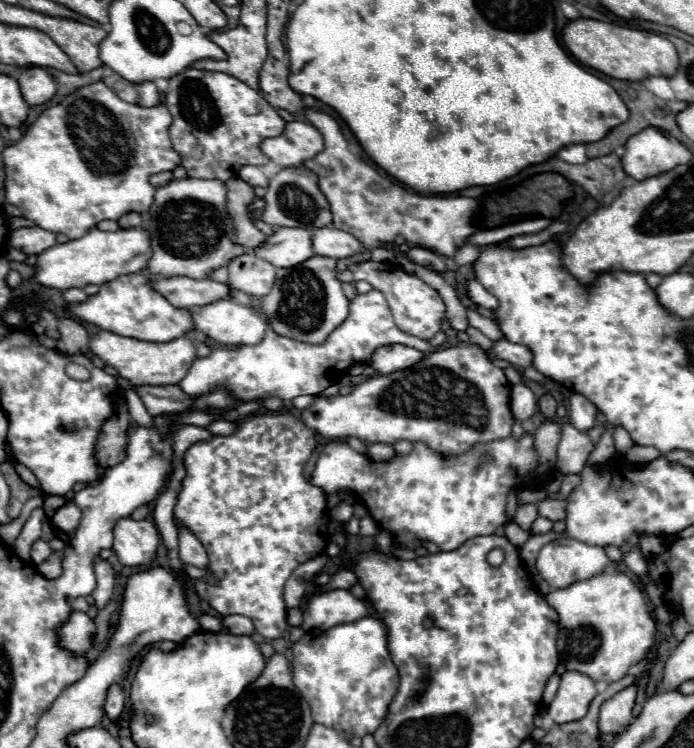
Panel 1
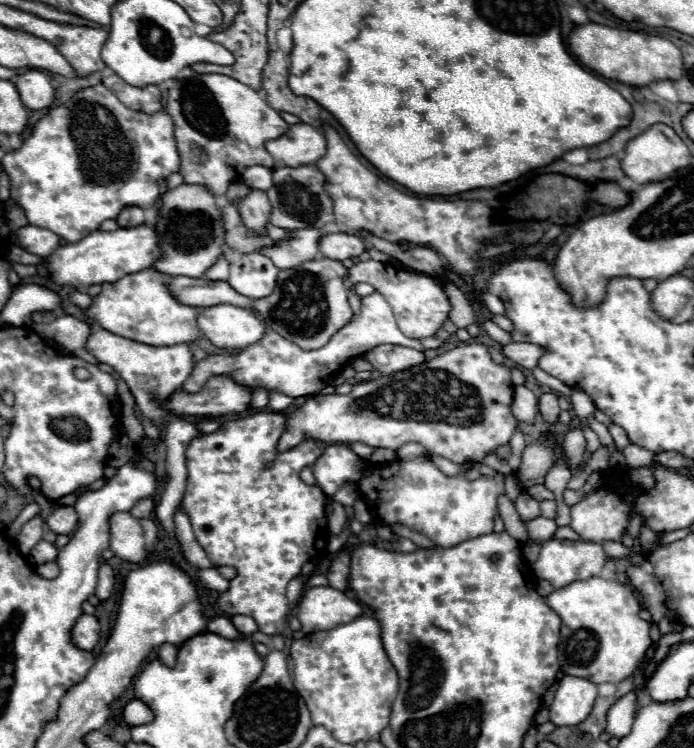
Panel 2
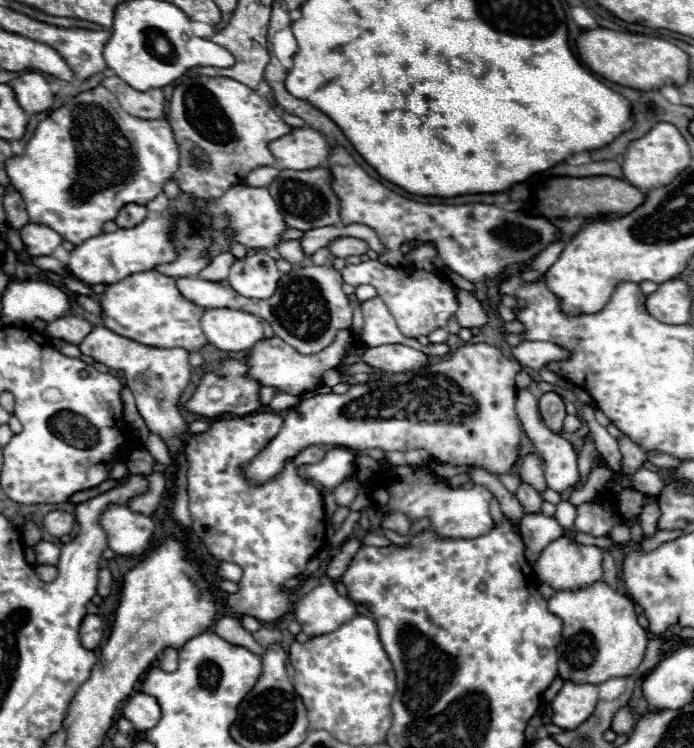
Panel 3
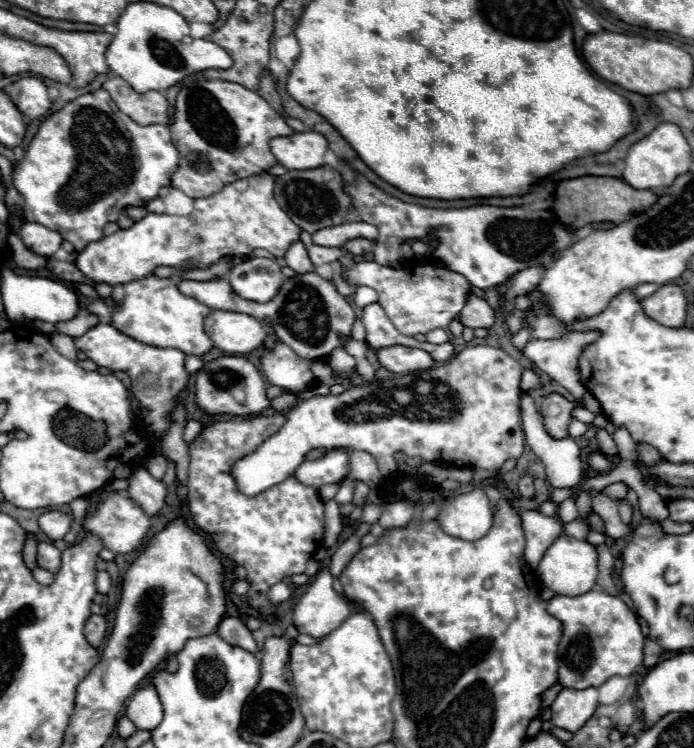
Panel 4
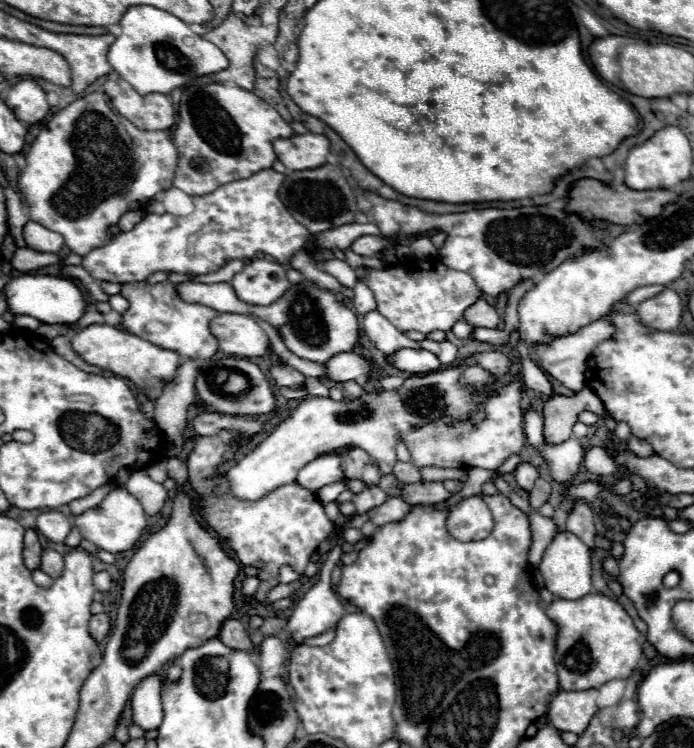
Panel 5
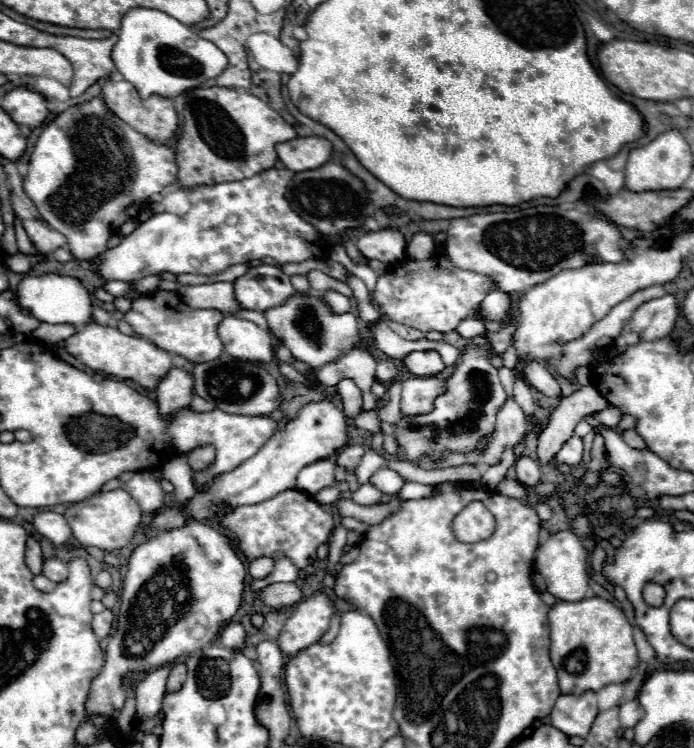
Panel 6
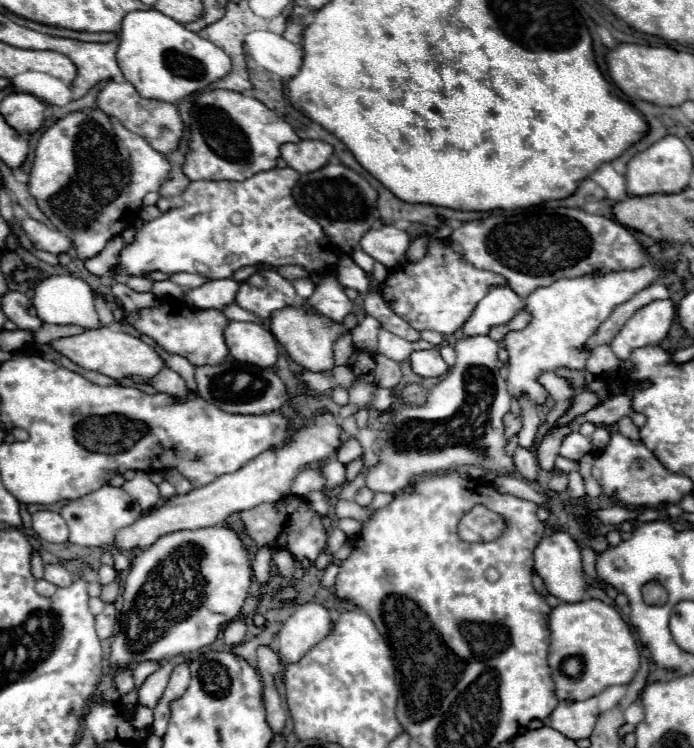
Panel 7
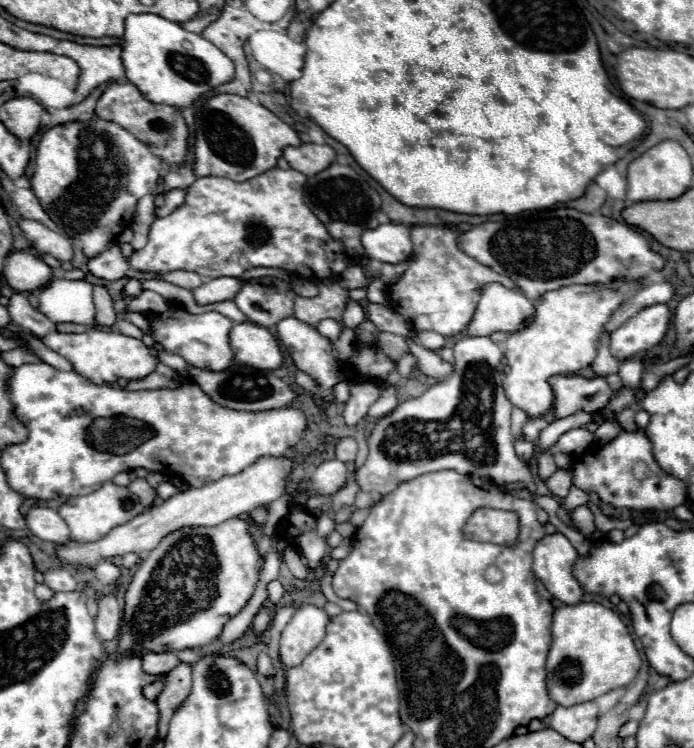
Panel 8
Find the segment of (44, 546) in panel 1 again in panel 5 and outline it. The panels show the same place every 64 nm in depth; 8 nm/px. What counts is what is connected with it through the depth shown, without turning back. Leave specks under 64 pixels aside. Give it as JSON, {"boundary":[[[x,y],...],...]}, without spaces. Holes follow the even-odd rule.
{"boundary":[[[44,550],[42,552],[42,566],[40,566],[40,570],[46,572],[48,576],[52,576],[52,578],[58,578],[60,572],[64,570],[64,558],[58,552],[54,552],[54,550]]]}

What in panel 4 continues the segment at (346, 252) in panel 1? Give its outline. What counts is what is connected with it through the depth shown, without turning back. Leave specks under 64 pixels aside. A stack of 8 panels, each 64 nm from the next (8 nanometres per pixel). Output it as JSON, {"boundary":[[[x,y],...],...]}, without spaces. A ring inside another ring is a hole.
{"boundary":[[[356,238],[356,240],[346,242],[344,248],[346,248],[350,254],[354,254],[354,256],[362,256],[362,254],[370,254],[372,248],[374,248],[374,244],[368,244],[368,240],[364,240],[364,238]]]}

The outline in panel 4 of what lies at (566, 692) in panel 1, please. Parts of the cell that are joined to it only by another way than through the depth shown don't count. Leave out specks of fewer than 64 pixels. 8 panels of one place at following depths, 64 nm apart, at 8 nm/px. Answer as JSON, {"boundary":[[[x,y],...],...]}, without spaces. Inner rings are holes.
{"boundary":[[[562,688],[556,700],[552,702],[552,724],[570,732],[578,732],[584,726],[584,720],[594,714],[598,708],[598,690],[568,690]]]}

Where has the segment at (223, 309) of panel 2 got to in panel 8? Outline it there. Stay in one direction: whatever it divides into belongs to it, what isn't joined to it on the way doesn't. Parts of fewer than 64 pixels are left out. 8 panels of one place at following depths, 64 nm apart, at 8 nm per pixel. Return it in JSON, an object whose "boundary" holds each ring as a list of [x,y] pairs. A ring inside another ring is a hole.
{"boundary":[[[252,322],[236,324],[230,332],[230,344],[236,354],[236,360],[252,368],[276,370],[284,362],[284,354],[278,346],[276,336],[264,326]]]}

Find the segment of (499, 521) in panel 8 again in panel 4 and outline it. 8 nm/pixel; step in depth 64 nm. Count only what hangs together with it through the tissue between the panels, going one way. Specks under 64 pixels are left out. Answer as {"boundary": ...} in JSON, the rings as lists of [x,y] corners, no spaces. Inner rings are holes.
{"boundary":[[[476,488],[476,490],[468,492],[468,494],[458,494],[458,496],[450,498],[450,500],[438,500],[438,502],[444,502],[442,512],[438,514],[440,526],[450,536],[456,536],[456,538],[462,538],[462,540],[480,540],[492,528],[490,502],[488,502],[486,492],[480,490],[480,488]]]}

